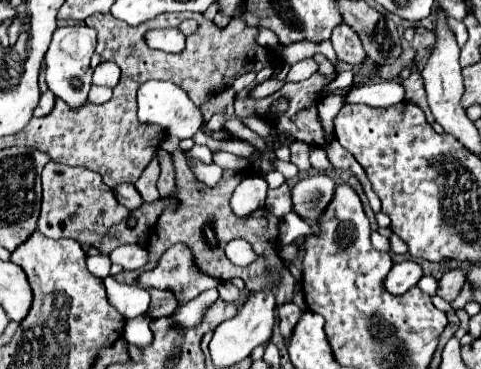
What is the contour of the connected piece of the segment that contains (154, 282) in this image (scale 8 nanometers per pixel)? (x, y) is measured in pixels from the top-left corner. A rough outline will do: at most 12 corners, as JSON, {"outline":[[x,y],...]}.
{"outline":[[173,245],[137,285],[193,299],[219,281],[195,271],[187,247]]}

